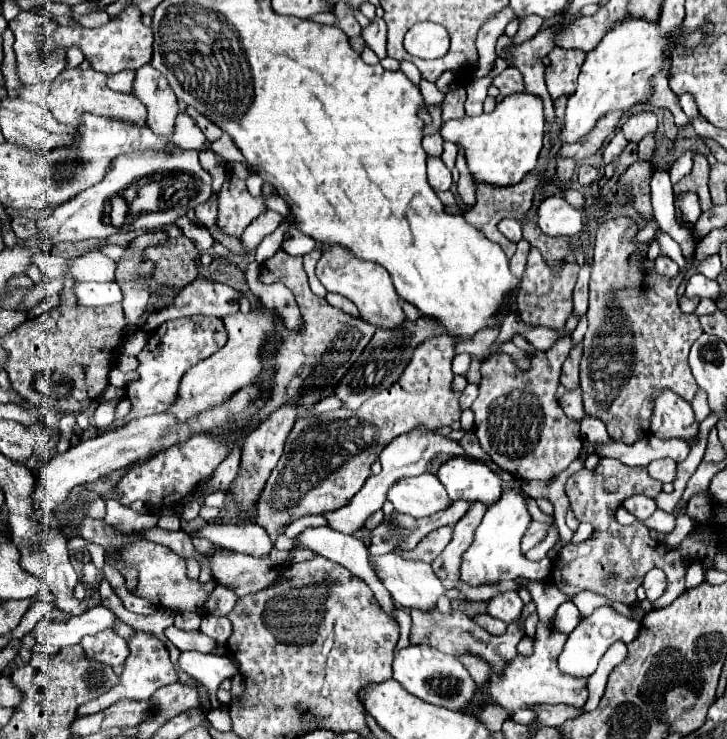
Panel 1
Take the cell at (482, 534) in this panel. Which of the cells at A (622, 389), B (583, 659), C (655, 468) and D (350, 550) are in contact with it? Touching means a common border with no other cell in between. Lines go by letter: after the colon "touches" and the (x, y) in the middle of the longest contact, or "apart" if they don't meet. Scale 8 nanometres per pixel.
A: apart
B: apart
C: apart
D: apart

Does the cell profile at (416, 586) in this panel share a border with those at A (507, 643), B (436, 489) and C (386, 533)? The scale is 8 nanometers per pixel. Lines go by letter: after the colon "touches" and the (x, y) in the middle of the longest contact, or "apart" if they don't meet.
A: touches (422, 610)
B: apart
C: touches (381, 554)

